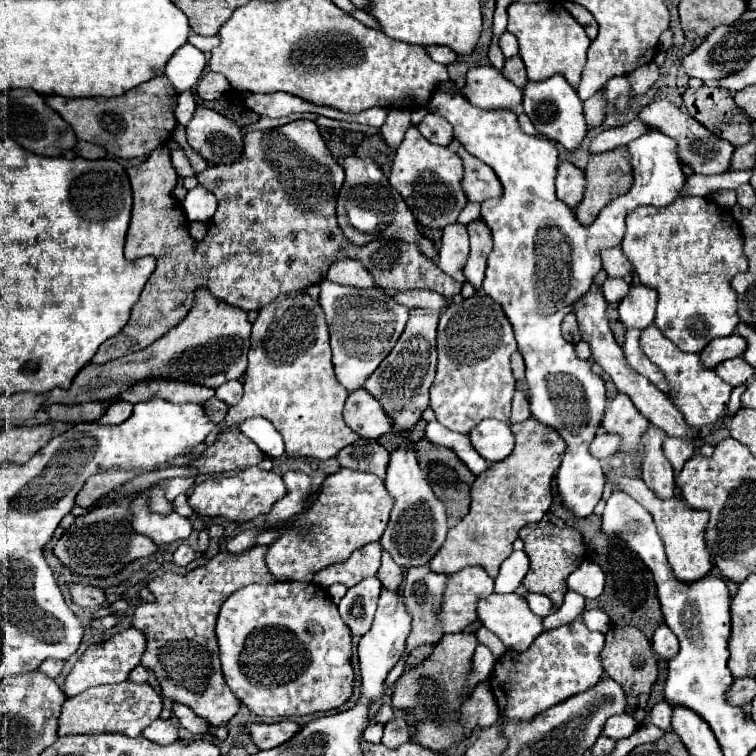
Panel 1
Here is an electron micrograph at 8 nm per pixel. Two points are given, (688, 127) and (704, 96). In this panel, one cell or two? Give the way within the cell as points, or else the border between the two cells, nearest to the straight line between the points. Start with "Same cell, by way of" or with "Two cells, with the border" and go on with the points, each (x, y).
Two cells, with the border (680, 104), (689, 112), (689, 115), (692, 115), (715, 137), (729, 142), (734, 148)

